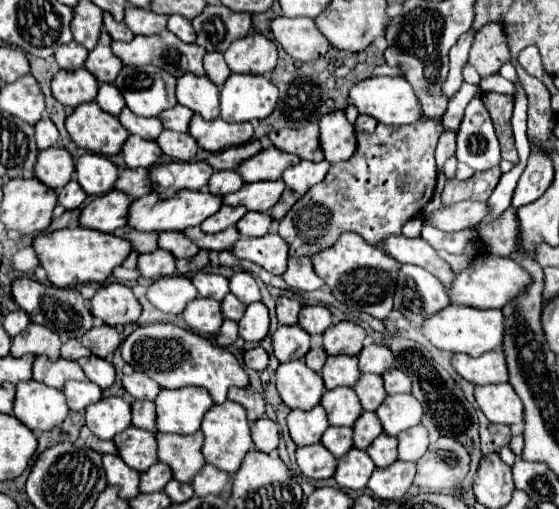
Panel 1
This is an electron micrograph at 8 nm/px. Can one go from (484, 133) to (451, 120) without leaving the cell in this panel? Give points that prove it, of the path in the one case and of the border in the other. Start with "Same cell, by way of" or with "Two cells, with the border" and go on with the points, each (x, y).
Two cells, with the border (457, 133), (457, 131), (460, 129), (460, 124), (464, 119), (465, 109), (468, 107), (471, 97), (474, 97), (477, 93), (480, 93)

